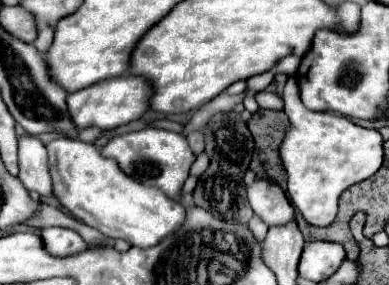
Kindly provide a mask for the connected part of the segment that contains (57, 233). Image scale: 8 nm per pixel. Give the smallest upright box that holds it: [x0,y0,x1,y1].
[40,227,88,257]

